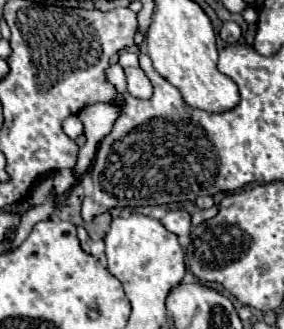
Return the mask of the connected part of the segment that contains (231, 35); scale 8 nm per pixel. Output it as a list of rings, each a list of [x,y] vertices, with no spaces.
[[[227,21],[221,25],[219,29],[219,37],[225,41],[225,43],[237,43],[241,39],[241,29],[237,23],[233,21]]]

